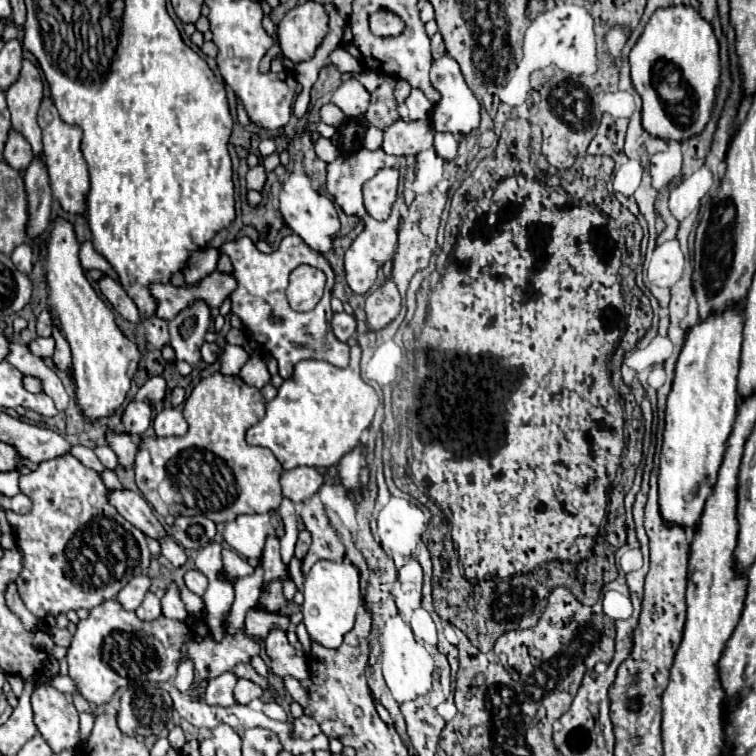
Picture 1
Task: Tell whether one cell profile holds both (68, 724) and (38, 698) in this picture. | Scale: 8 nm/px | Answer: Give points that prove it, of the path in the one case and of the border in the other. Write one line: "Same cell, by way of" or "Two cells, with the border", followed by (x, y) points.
Same cell, by way of (50, 710)

